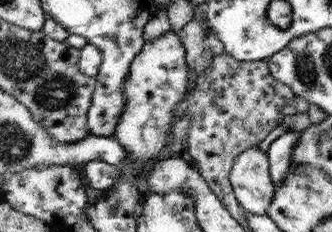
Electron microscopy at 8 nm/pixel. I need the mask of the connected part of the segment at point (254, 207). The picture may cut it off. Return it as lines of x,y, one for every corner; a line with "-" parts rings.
259,146
246,148
231,172
237,201
245,212
265,215
276,193
271,177
271,160

